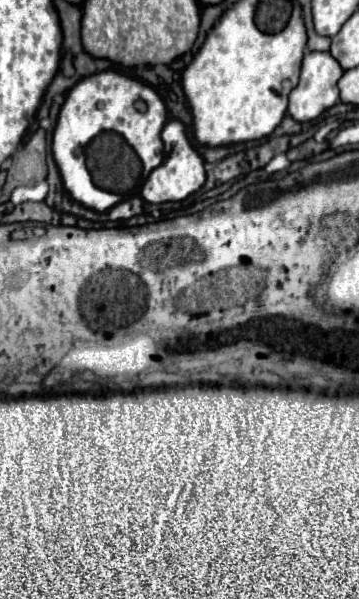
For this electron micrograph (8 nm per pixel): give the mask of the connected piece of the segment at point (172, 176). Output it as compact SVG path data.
M173 119L163 127L161 139L165 143L165 159L163 163L151 171L149 179L145 181L141 195L147 203L165 203L165 201L181 201L195 193L203 183L205 183L205 169L203 169L203 159L199 153L191 147L185 127L181 121Z

